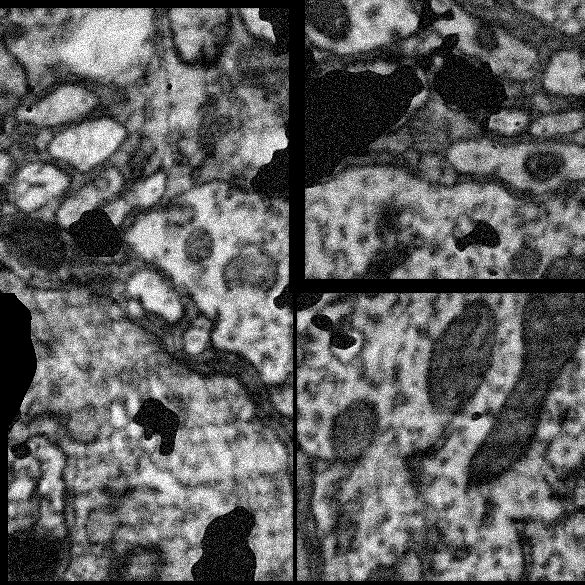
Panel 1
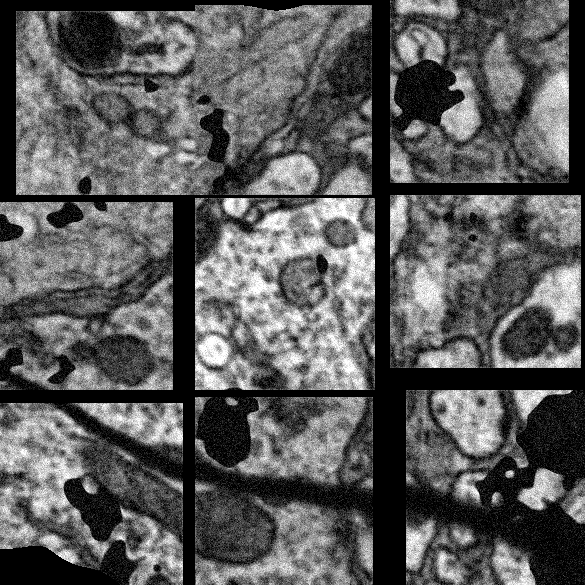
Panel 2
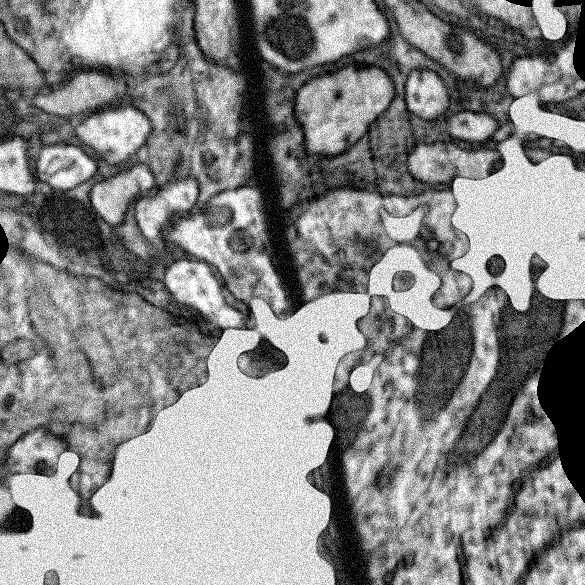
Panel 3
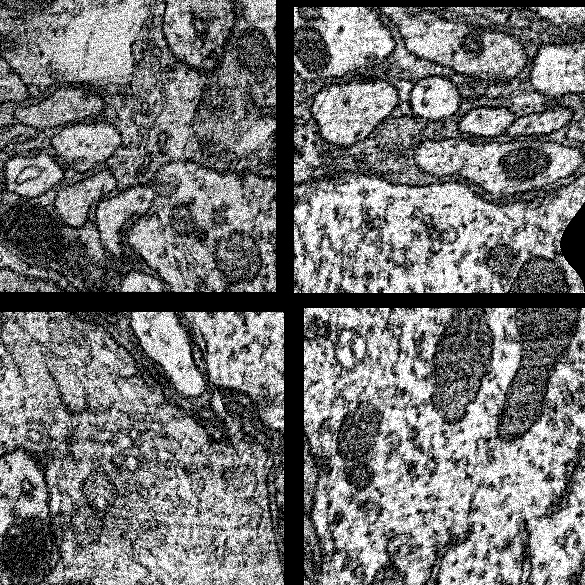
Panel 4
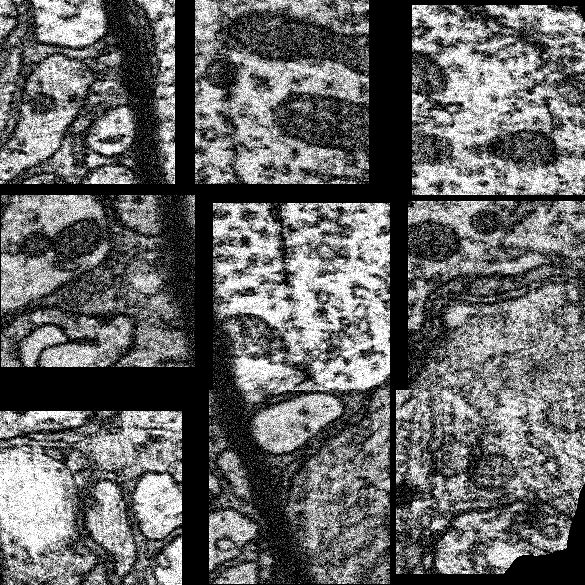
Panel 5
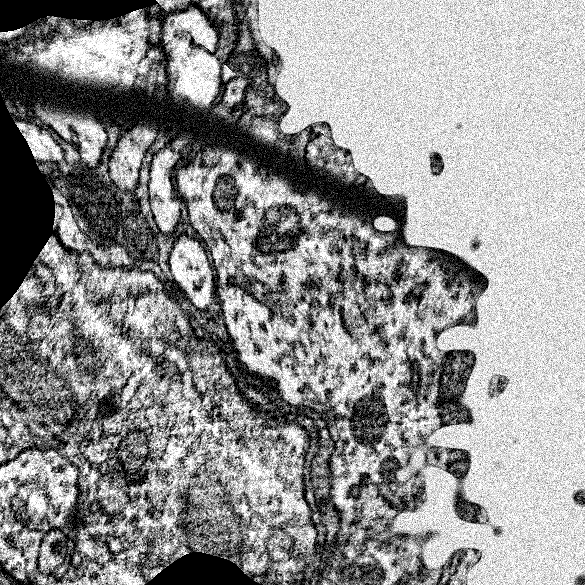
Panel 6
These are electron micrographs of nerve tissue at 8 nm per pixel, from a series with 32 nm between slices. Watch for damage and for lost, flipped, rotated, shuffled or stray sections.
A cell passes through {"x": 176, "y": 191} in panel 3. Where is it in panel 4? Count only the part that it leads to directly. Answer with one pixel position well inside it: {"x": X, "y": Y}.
{"x": 137, "y": 200}

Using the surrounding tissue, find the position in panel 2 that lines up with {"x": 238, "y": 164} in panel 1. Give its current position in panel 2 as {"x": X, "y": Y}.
{"x": 421, "y": 250}

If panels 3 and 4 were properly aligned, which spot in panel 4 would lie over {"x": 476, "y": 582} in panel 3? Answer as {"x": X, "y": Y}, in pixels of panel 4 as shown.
{"x": 541, "y": 556}

